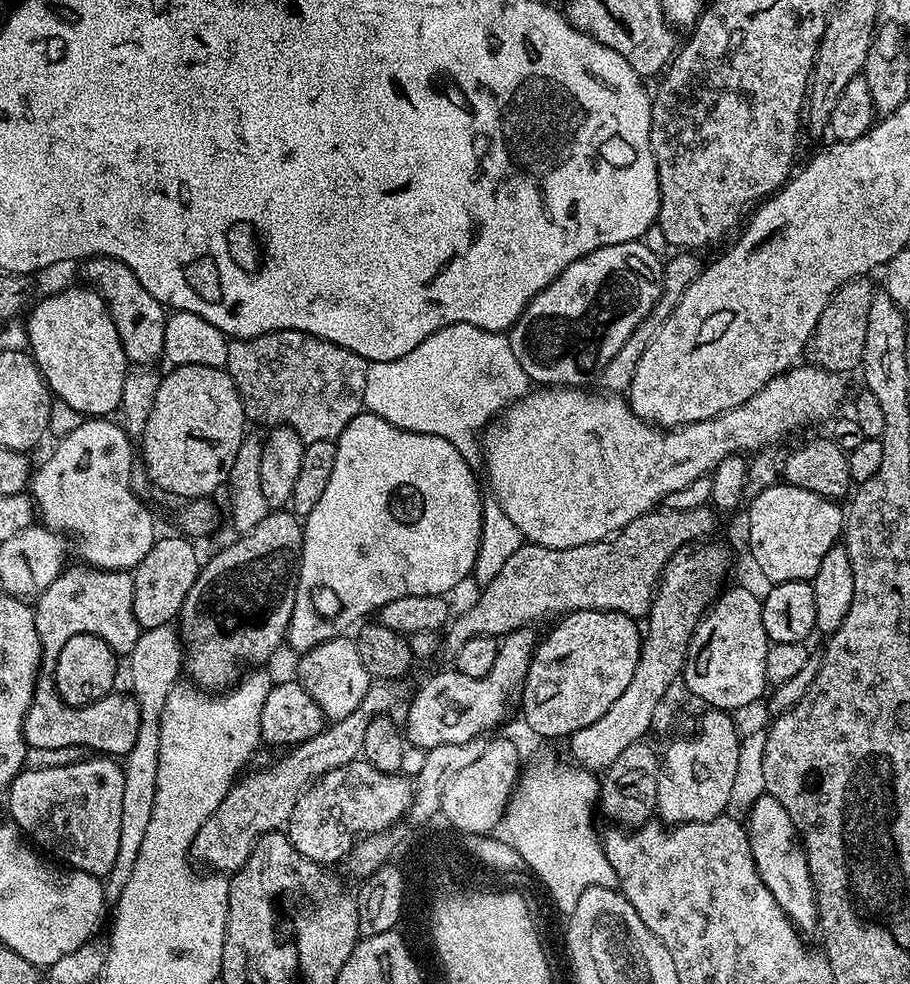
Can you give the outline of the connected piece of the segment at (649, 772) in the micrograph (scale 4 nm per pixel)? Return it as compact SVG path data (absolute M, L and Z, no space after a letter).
M648 742L631 744L614 758L612 765L604 769L599 777L599 811L604 811L612 819L611 823L631 830L653 819L656 812L656 779L660 777L658 752Z

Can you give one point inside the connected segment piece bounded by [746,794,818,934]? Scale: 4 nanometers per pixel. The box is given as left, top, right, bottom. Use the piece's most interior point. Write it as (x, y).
(782, 863)

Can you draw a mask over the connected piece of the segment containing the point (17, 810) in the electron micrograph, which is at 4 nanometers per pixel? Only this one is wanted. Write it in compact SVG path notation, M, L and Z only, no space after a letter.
M96 754L91 758L93 760L81 758L75 764L63 764L57 768L22 770L8 785L6 795L8 812L12 815L9 816L11 823L37 849L43 850L49 857L57 856L52 858L61 865L103 878L107 876L110 866L114 866L114 858L118 855L118 837L122 834L124 769L115 759L103 754Z

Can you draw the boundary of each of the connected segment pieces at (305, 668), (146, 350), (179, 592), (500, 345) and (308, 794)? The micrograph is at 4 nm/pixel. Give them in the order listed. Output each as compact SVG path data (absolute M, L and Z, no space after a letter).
M342 635L323 640L309 652L303 653L299 660L298 683L318 702L329 721L341 720L346 718L346 714L354 714L354 710L358 710L358 702L366 698L370 677L366 666L362 666L362 658L358 658L355 639Z
M93 258L83 261L82 268L85 278L89 280L85 281L99 292L106 302L110 318L118 330L124 355L136 366L155 365L155 360L159 361L164 355L166 342L166 322L169 313L164 305L150 294L150 290L146 290L146 286L142 286L142 282L138 282L138 278L134 278L134 270L130 270L130 266L122 262Z
M161 535L150 554L134 570L134 618L138 618L141 629L171 625L179 617L182 602L186 602L186 594L190 594L190 586L194 586L200 573L202 560L196 557L196 548L192 545L195 543L183 535L175 535Z
M451 324L430 334L426 342L418 342L410 354L394 358L394 362L369 363L364 407L402 430L446 438L446 442L450 442L450 446L454 446L454 450L458 450L458 454L462 454L468 464L476 466L482 460L480 439L484 429L508 405L515 404L529 390L530 381L526 370L522 370L518 358L514 358L514 350L510 350L505 333L482 330L469 324Z
M363 758L330 770L313 782L298 798L294 814L288 819L288 841L306 858L321 866L336 866L356 847L358 838L372 836L376 832L389 831L408 815L412 806L411 779L400 774L383 772Z

